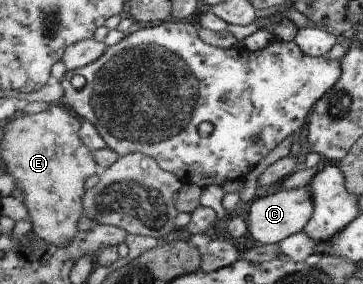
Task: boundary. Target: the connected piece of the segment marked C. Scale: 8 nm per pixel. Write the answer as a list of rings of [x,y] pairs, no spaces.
[[[309,185],[291,190],[283,190],[257,195],[252,200],[246,226],[251,237],[258,243],[279,244],[291,235],[297,234],[305,229],[313,216],[315,203]]]

